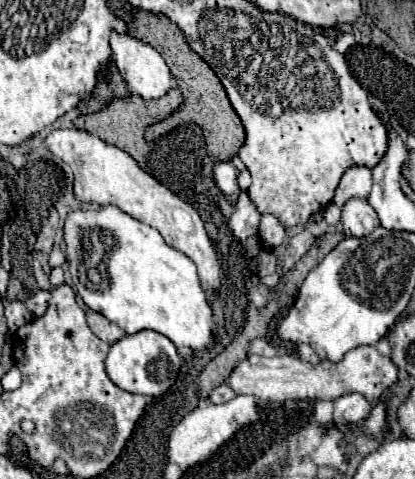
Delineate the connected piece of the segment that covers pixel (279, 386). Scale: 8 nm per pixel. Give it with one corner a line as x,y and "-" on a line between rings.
359,346
343,356
341,362
333,364
323,360
319,364
303,362
295,356
249,356
231,372
227,384
233,386
237,394
253,394
263,402
285,402
293,398
301,400
335,400
337,396
345,396
351,392
363,394
369,402
377,402
397,382
397,368
391,358
385,358
377,352
375,346

